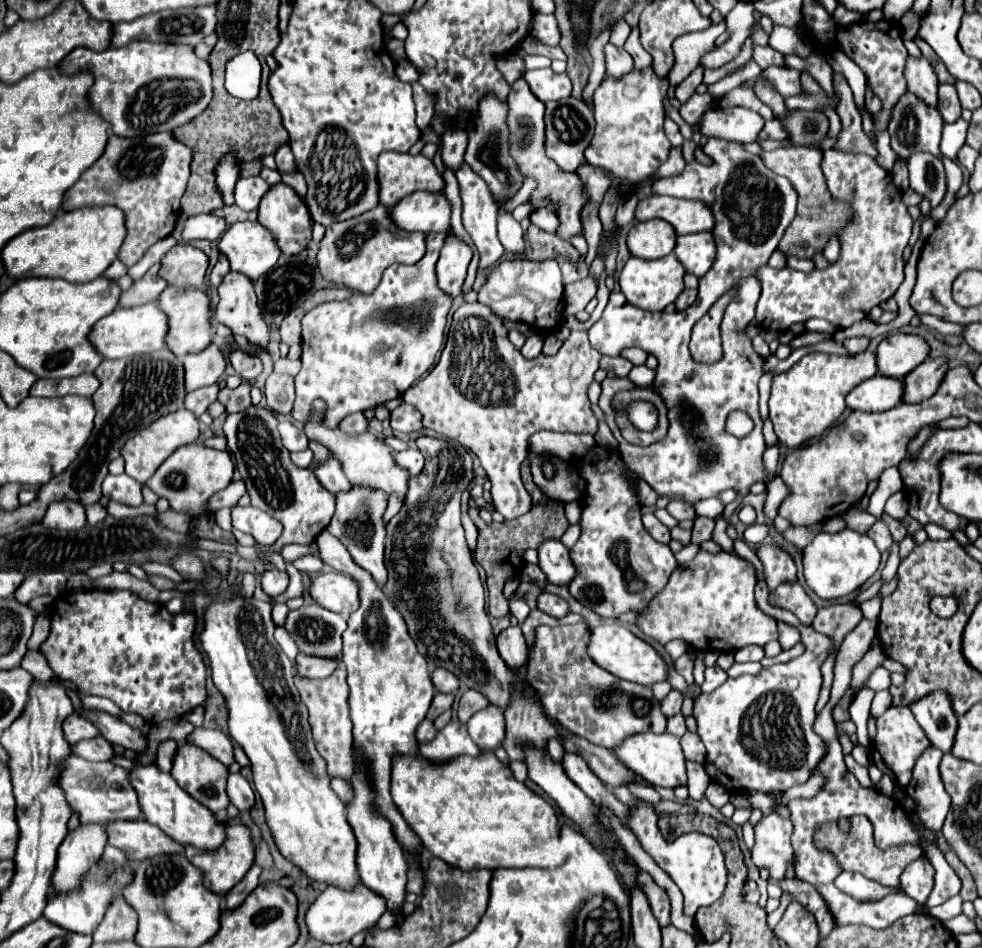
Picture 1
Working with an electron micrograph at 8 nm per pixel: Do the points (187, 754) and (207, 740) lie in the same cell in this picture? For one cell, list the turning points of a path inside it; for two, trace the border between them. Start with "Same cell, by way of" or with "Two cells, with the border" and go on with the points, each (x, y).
Two cells, with the border (185, 743), (201, 748), (204, 752), (207, 752), (207, 755), (213, 756), (218, 762), (228, 767)

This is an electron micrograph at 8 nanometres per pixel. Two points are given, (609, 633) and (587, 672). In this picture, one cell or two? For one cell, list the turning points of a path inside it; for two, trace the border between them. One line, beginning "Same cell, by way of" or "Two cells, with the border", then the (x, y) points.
Two cells, with the border (591, 629), (590, 641), (587, 645), (587, 655), (594, 664), (597, 664), (597, 667), (607, 670), (611, 675), (617, 676), (622, 680), (650, 687)

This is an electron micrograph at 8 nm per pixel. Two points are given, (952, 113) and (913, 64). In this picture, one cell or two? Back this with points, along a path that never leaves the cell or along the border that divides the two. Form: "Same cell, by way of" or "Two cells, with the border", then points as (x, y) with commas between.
Two cells, with the border (936, 107), (939, 83)

